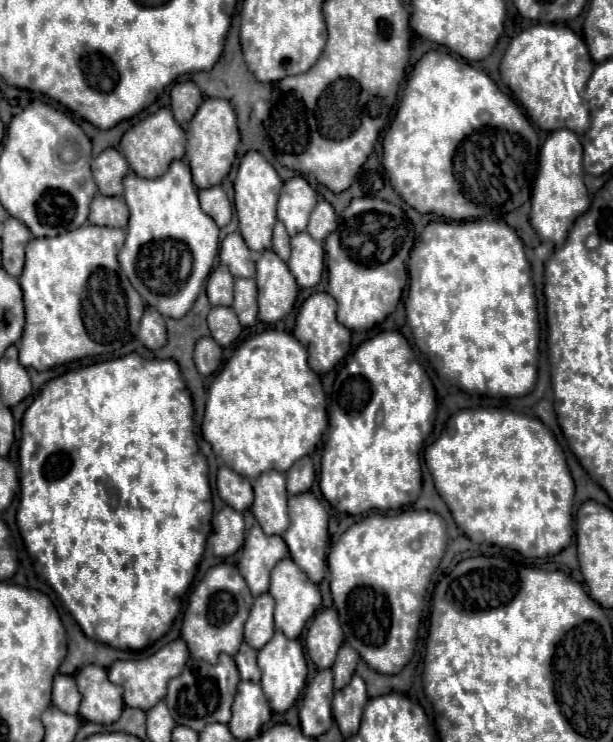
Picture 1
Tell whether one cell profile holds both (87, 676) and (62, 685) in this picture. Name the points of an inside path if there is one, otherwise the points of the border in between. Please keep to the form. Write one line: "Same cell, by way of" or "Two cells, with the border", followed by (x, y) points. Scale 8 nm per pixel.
Two cells, with the border (74, 675), (78, 691), (81, 693), (82, 696), (78, 715)

